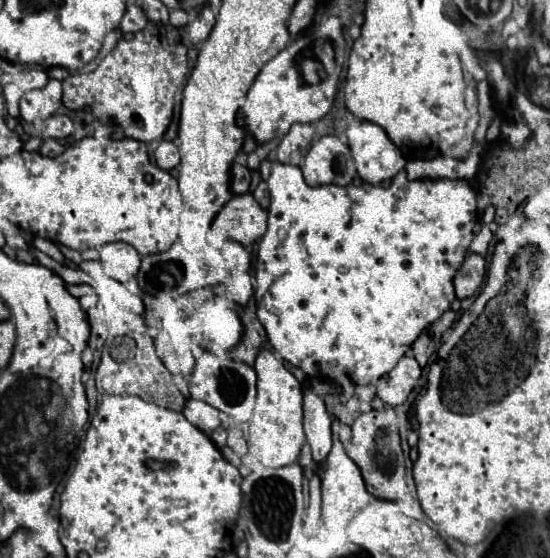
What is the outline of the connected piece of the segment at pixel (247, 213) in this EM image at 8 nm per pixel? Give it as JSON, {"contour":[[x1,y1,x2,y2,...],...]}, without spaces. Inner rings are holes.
{"contour":[[251,194,231,196,211,224,213,234,219,234,223,240,233,240,241,246,259,240,265,230,267,214]]}

